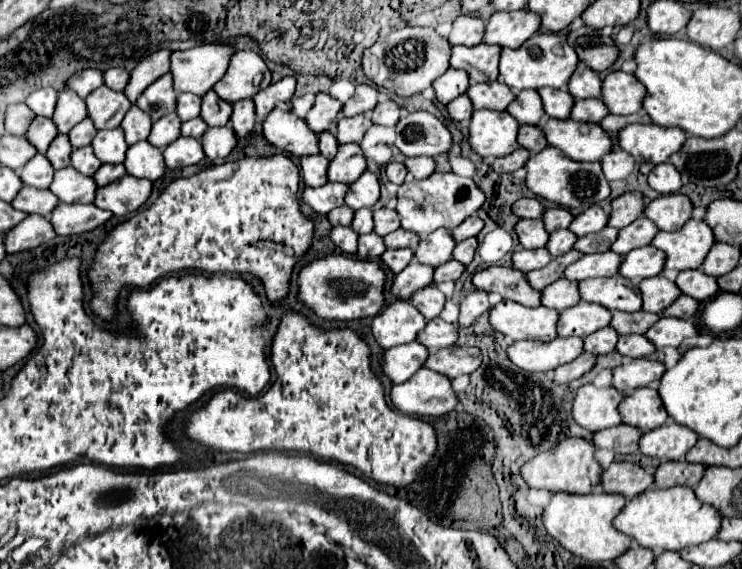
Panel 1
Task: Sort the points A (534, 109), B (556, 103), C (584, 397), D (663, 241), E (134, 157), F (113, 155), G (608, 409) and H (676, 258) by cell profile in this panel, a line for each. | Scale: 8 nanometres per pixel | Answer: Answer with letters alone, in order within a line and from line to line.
A
B
C G
D H
E
F

